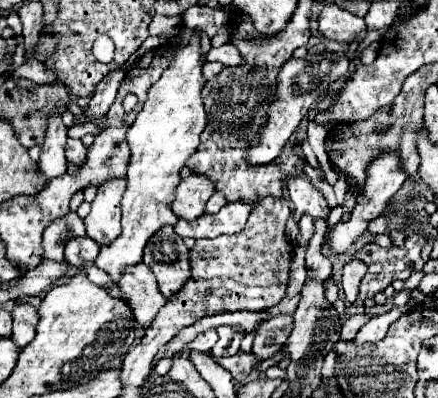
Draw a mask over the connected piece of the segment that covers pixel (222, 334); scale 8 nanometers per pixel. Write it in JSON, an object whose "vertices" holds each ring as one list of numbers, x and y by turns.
{"vertices":[[222,325,216,329,218,331,218,341,214,345,214,349,210,351,212,357,230,357,230,355,236,355,240,351,240,341,242,341,242,333,234,331,232,327,228,325]]}

